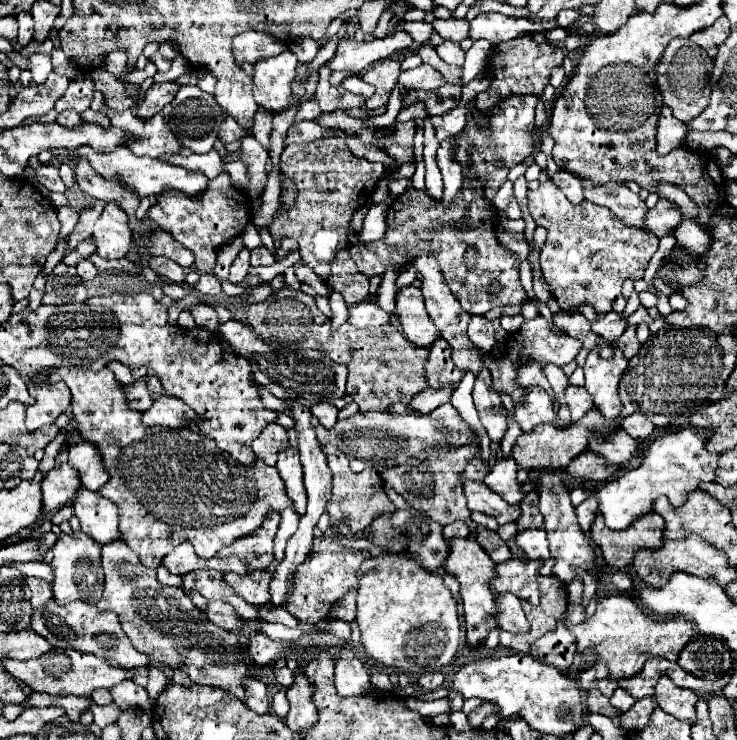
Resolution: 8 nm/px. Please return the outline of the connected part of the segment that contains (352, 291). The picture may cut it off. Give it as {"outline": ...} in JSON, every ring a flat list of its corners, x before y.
{"outline":[[349,250,337,252,335,260,331,262,331,276,327,278,327,284,335,292,343,294,347,306,363,302,369,292,369,280,365,274,361,274,355,268,355,262,349,256]]}

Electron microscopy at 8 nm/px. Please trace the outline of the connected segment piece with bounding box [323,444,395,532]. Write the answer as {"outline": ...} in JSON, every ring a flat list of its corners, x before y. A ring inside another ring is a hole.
{"outline":[[333,444,323,446,323,452,325,452,327,464,333,472,333,494,331,494,331,500,327,502,327,512,329,512,331,520,345,522,349,528,353,528,357,532,357,528,369,526,375,516,389,514,395,510,393,502,389,500,389,496,383,490,383,480,379,478,375,468,365,468,363,472,355,474,349,470,347,456,337,446,333,446]]}

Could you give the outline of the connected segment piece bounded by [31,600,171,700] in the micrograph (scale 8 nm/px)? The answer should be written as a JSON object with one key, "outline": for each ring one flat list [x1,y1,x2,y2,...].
{"outline":[[51,600,43,610,35,610,33,612,33,616,31,616,31,628,37,634,41,634,45,640,49,640,49,644,55,646,55,648,73,648,73,650,79,650,79,652,85,652,85,654,95,654,99,658,113,658,113,660,117,660,125,668,148,666,149,680,146,690,149,697,153,700,158,698,160,692,171,681,162,671,149,664,148,656,137,652,129,644,129,638,125,636,125,632,121,628,121,622,117,620,115,612,109,612,109,610,101,612,97,606,83,604,83,602,77,602,77,604,73,602,73,604,67,604,67,606,57,606]]}

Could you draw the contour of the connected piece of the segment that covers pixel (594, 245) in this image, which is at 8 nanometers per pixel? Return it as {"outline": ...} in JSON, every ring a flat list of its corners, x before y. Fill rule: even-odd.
{"outline":[[545,182,537,190,529,190,527,200,529,200,529,214,533,216,533,220,539,226,547,228,547,232,549,232,547,242,541,250,541,272,543,272,545,282,549,284,551,294,555,296,555,300,559,302,563,312,567,312,569,308,579,306,579,304,591,304,597,314,611,312,613,300,621,294,623,280,625,278,633,278,633,280,643,278,643,272,645,272,651,256,657,252,657,244,659,244,657,236,653,236,645,230,625,226,621,220,617,220,617,216,609,208,591,204,589,200,583,200,577,206,571,204,553,182]]}

